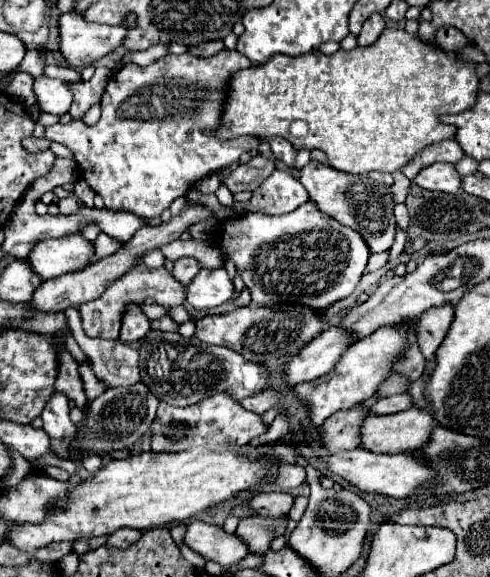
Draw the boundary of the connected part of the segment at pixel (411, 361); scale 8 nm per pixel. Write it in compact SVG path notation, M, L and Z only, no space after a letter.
M410 342L410 348L406 350L404 358L398 362L396 372L408 376L410 380L418 380L424 374L424 370L426 370L426 360L424 360L422 352L418 350L418 344Z

